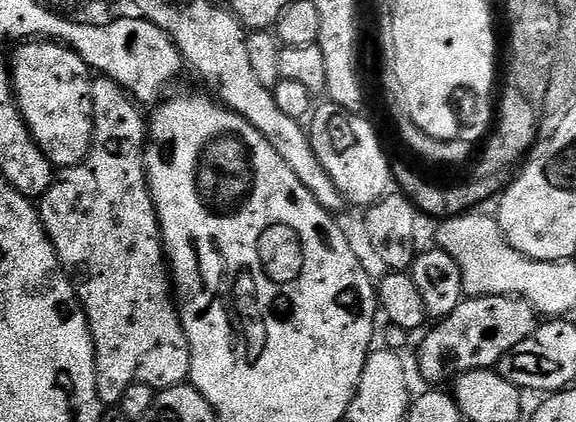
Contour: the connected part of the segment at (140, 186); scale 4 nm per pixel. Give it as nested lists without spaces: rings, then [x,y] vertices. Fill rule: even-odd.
[[[103,77],[93,78],[90,89],[92,98],[92,148],[88,150],[88,156],[82,162],[73,167],[65,167],[53,178],[50,189],[39,200],[38,210],[40,220],[54,245],[57,257],[64,267],[76,296],[80,299],[82,309],[88,318],[88,328],[94,341],[96,350],[96,387],[101,404],[119,404],[122,393],[130,389],[130,385],[141,383],[150,385],[157,389],[165,387],[181,386],[190,376],[190,345],[186,341],[184,326],[180,320],[178,304],[174,298],[174,284],[170,278],[170,268],[164,254],[164,239],[160,235],[160,222],[156,216],[156,206],[152,200],[152,194],[148,188],[148,173],[144,170],[144,149],[146,146],[146,115],[143,115],[141,108],[135,99],[119,87],[112,79]]]

